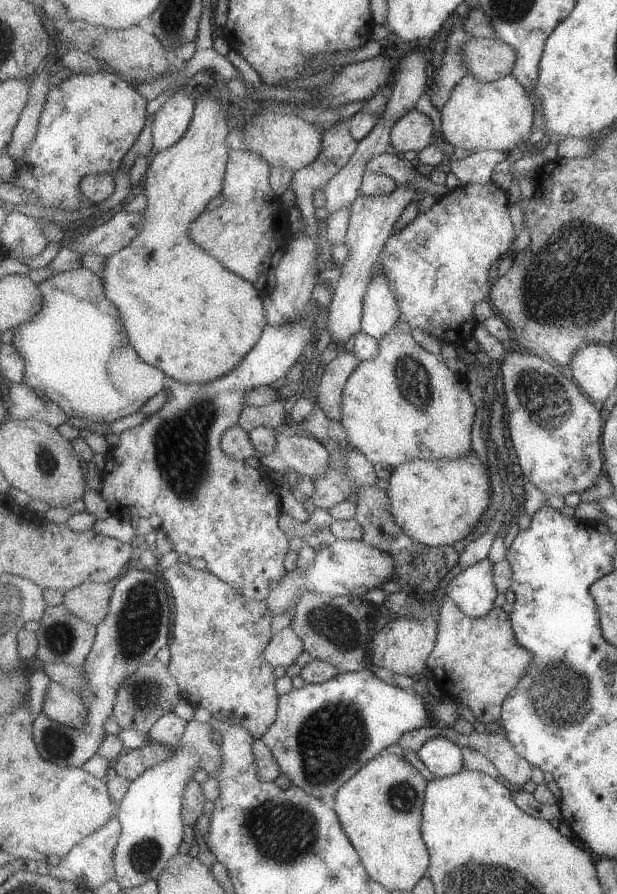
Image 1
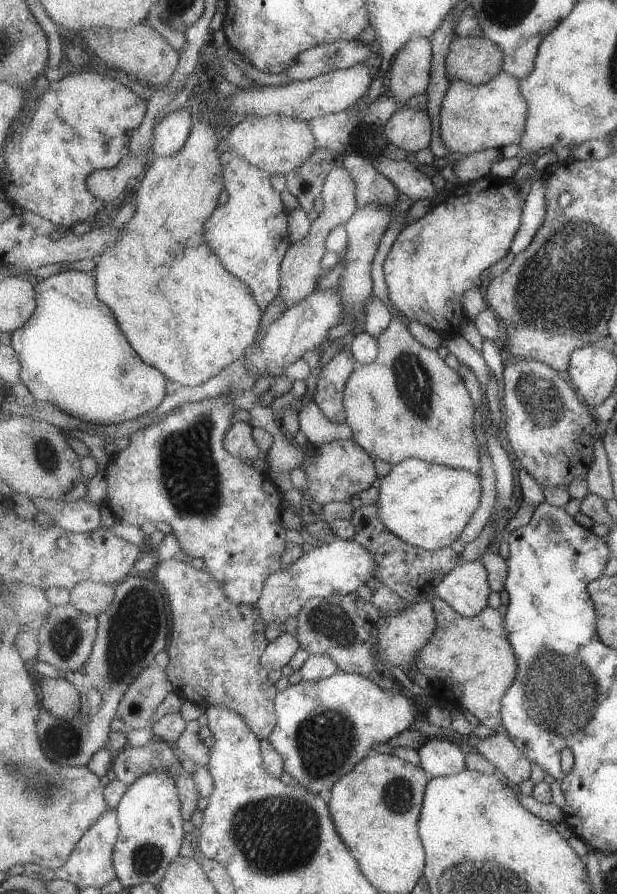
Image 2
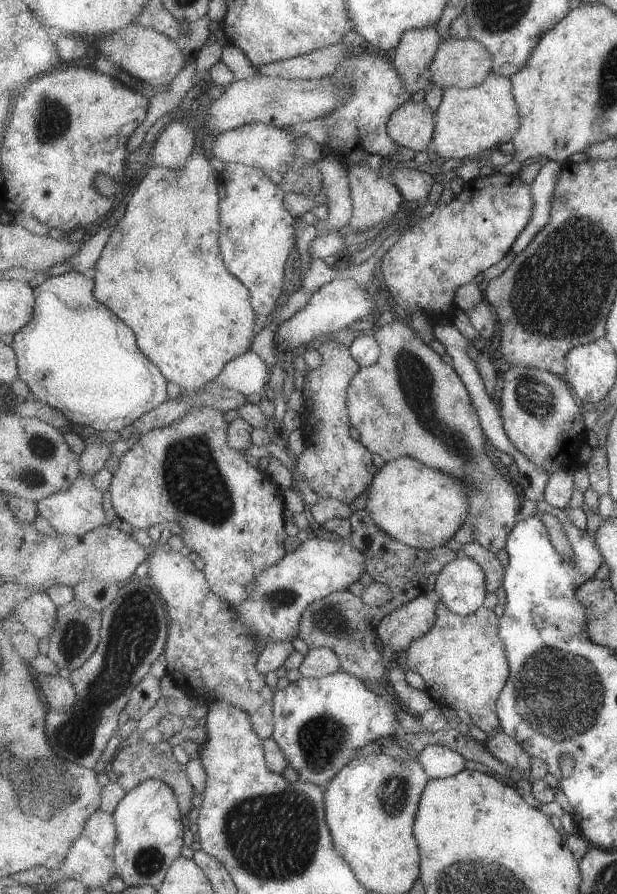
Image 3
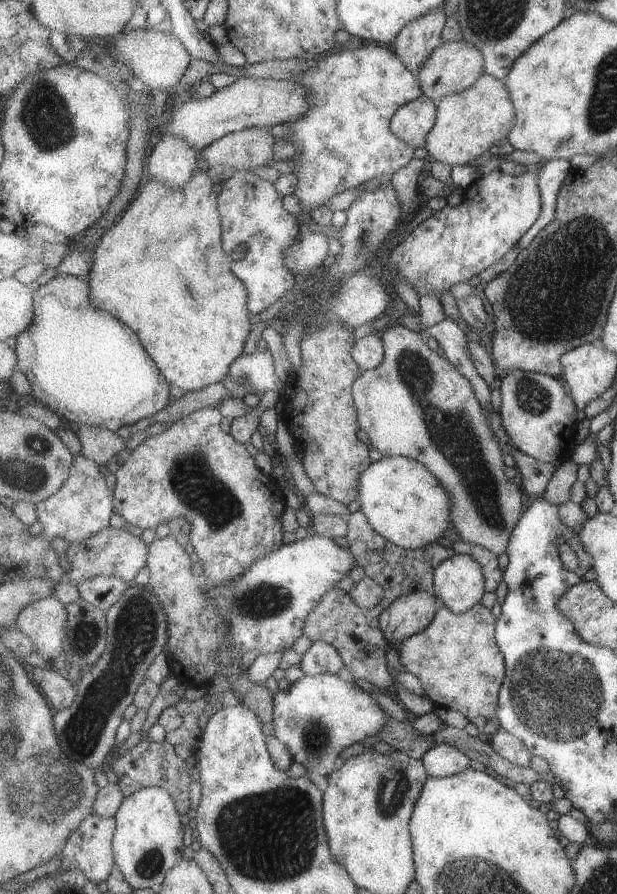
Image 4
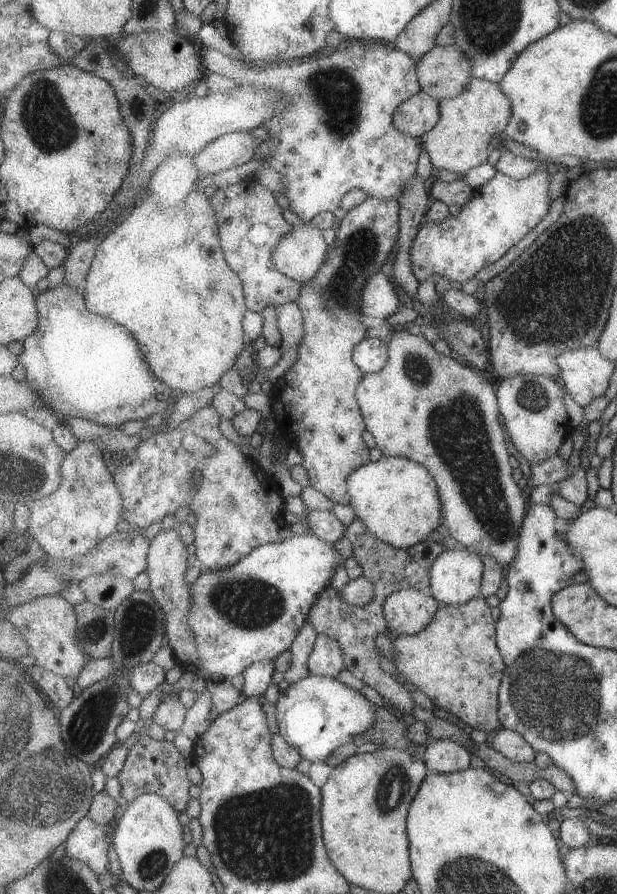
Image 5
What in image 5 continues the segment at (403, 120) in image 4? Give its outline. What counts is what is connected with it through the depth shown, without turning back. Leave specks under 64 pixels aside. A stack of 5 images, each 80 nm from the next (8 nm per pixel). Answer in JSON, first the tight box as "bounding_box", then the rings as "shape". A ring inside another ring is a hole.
{"bounding_box":[395,91,440,137],"shape":[[[420,91],[397,110],[395,125],[398,130],[422,137],[440,122],[440,102],[433,96]]]}

